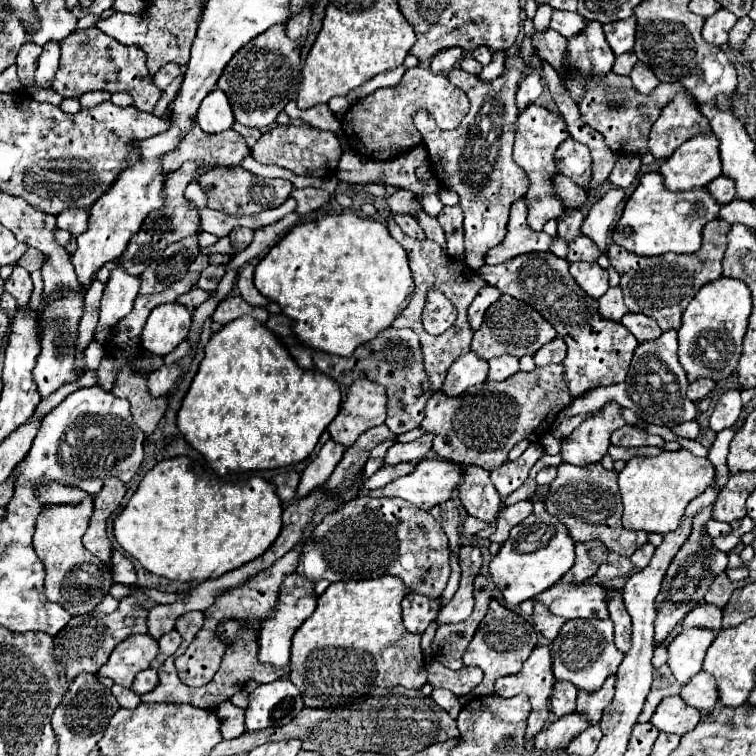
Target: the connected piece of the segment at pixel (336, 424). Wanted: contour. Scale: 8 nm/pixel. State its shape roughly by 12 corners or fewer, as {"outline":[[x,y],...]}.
{"outline":[[368,379],[348,387],[328,425],[350,447],[382,425],[386,389]]}

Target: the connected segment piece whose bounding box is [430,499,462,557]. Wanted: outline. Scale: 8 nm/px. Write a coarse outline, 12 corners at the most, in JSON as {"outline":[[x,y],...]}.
{"outline":[[454,501],[430,509],[450,539],[452,555],[462,547],[460,513]]}

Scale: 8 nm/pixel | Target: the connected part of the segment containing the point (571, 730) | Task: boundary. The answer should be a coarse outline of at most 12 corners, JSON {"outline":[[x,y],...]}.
{"outline":[[568,713],[552,721],[534,737],[540,751],[566,749],[588,729],[582,713]]}

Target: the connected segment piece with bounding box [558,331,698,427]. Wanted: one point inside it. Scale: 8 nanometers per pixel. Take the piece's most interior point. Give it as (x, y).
(656, 385)

